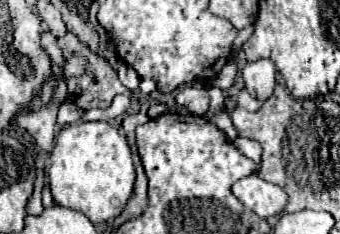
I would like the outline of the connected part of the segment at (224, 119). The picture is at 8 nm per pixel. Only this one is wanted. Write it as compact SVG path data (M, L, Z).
M215 112L213 114L213 118L209 118L219 130L223 130L225 132L225 136L229 138L229 140L233 140L233 138L237 138L237 132L235 132L235 128L233 128L233 124L231 124L231 118L227 116L227 112Z

